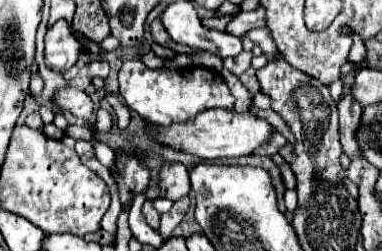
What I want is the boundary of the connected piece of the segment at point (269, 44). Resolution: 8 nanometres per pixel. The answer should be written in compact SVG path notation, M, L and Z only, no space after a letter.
M262 27L262 29L252 29L250 33L246 33L246 37L250 37L250 39L254 41L254 45L258 45L258 47L262 49L262 53L264 53L264 57L266 57L268 61L272 61L272 59L278 57L278 49L276 49L274 39L270 37L270 31L268 31L266 27Z

